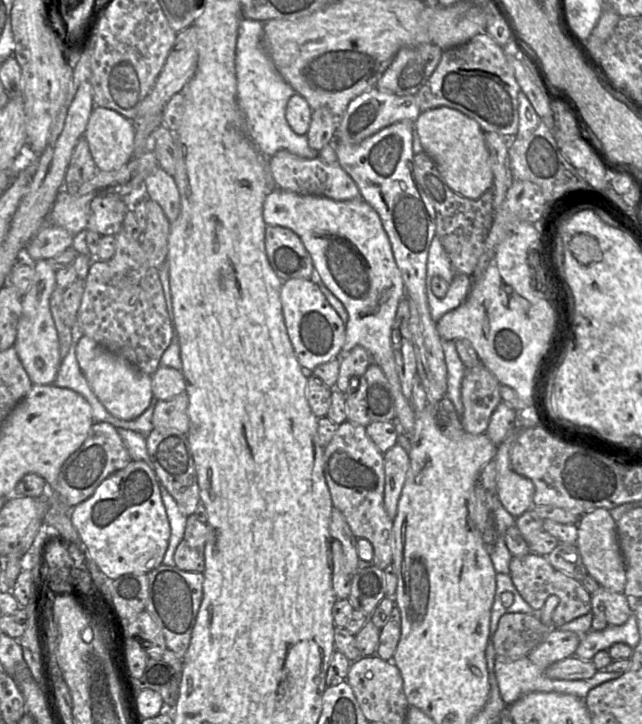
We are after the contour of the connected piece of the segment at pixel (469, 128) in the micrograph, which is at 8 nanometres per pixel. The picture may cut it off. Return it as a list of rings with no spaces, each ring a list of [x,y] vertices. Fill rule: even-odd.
[[[438,107],[421,112],[414,123],[423,152],[434,161],[447,185],[457,194],[472,200],[479,199],[493,185],[493,171],[480,125],[463,113]]]

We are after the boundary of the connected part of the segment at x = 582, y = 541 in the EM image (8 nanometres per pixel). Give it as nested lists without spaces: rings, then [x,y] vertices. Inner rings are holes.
[[[597,508],[583,514],[577,523],[578,538],[576,546],[581,554],[588,575],[611,592],[623,592],[626,585],[625,562],[620,550],[616,521],[610,512]]]

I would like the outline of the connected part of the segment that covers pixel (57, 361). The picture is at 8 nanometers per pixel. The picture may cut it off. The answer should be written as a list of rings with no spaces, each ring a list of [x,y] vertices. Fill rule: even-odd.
[[[39,260],[33,264],[34,280],[30,289],[22,297],[22,314],[13,347],[33,385],[47,385],[54,383],[62,362],[58,332],[50,310],[50,296],[57,287],[57,271],[48,260]]]

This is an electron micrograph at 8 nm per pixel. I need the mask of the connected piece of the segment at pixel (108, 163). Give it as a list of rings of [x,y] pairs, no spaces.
[[[94,107],[84,137],[100,171],[120,169],[133,158],[135,125],[114,110]]]

